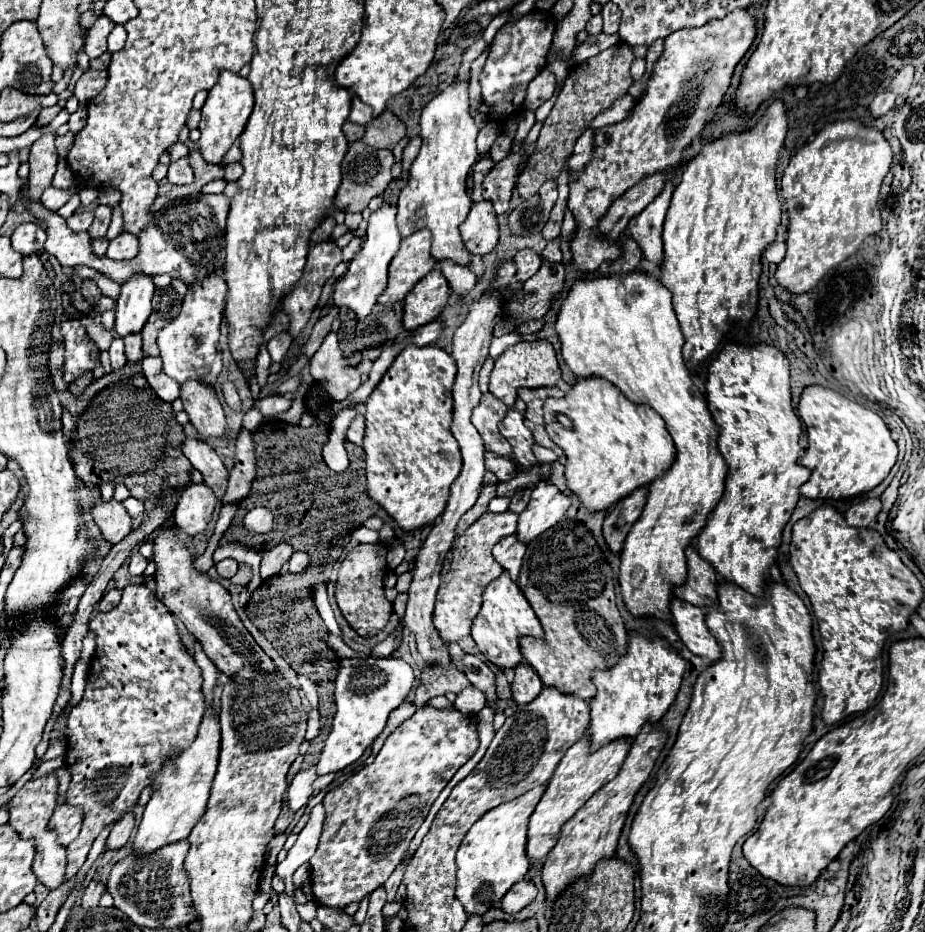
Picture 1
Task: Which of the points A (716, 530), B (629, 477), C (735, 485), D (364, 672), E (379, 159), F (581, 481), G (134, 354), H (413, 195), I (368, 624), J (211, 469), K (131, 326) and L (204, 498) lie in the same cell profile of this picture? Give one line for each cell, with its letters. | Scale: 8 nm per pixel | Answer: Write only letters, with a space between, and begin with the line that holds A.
A C
B F
D
E
G
H
I
J
K
L

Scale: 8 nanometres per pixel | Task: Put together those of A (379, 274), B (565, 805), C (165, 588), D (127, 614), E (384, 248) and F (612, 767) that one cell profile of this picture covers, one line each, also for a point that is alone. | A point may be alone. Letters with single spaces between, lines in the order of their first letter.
A E
B F
C
D

